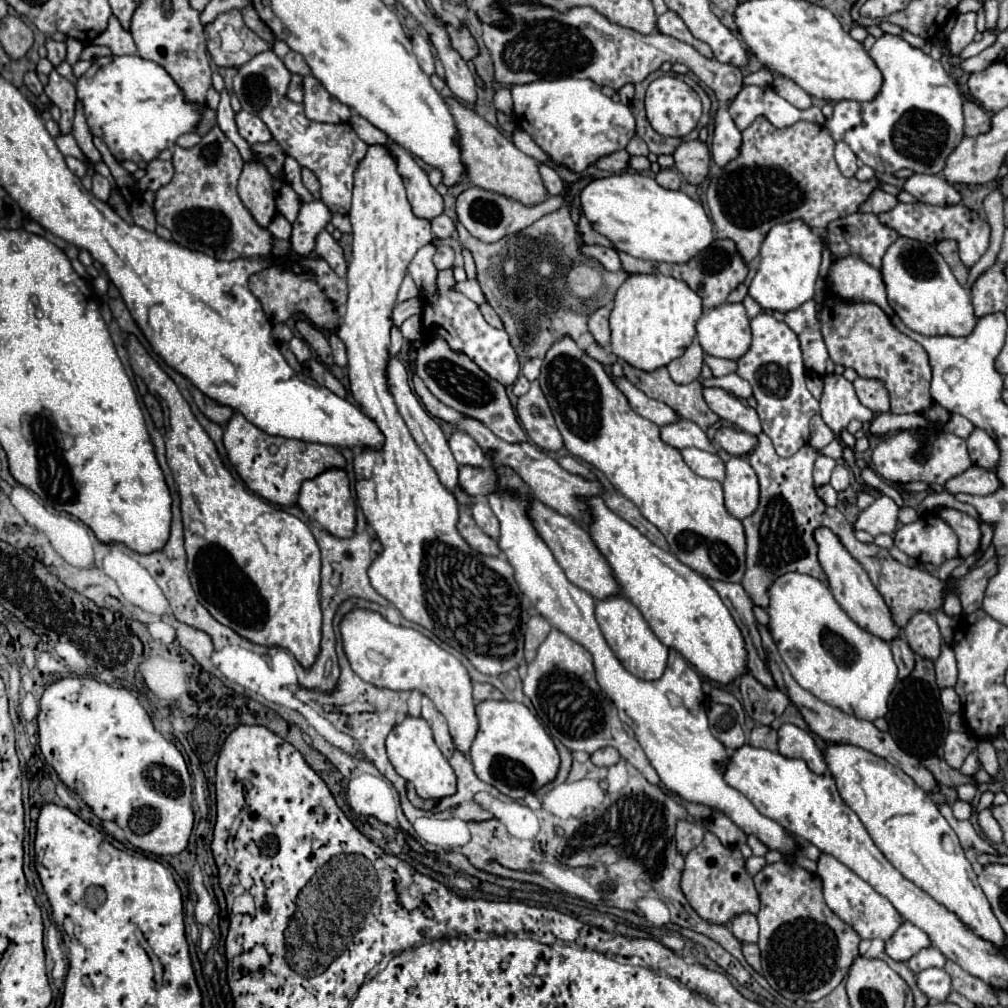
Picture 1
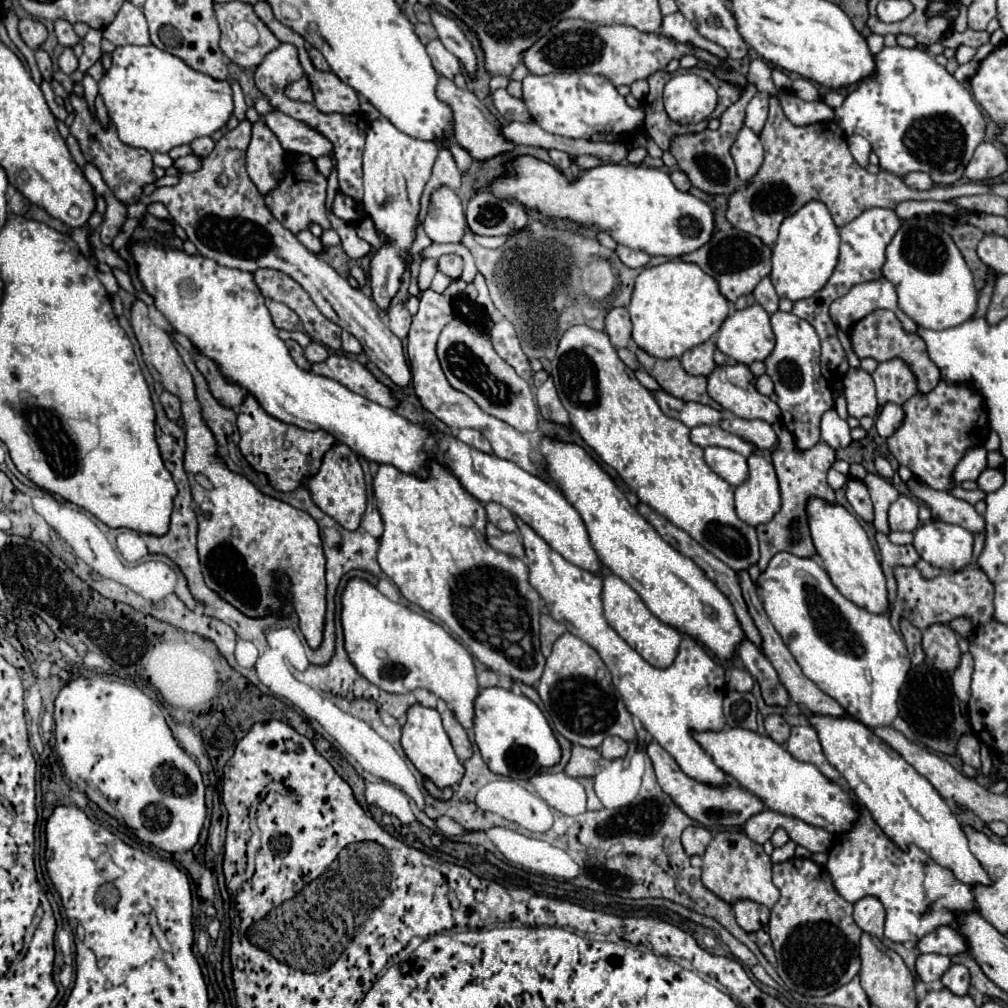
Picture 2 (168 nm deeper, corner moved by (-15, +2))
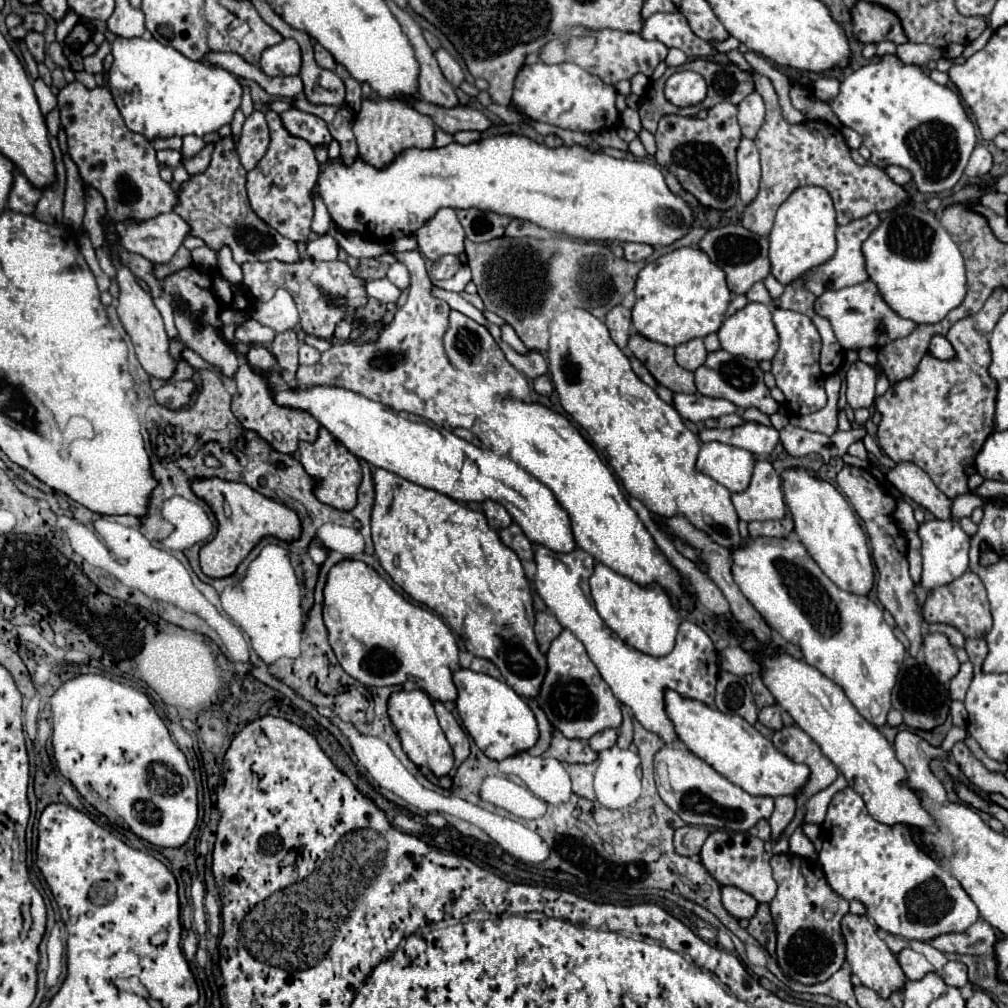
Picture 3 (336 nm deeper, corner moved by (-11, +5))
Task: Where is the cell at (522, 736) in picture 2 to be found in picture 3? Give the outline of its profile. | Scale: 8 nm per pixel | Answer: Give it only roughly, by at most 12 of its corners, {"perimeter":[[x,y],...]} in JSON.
{"perimeter":[[454,672],[456,710],[492,760],[532,748],[530,706],[502,680]]}

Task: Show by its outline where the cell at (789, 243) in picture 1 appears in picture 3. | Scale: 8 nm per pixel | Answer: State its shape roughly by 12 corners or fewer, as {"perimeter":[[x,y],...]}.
{"perimeter":[[820,186],[796,188],[768,236],[782,284],[836,252],[836,210]]}

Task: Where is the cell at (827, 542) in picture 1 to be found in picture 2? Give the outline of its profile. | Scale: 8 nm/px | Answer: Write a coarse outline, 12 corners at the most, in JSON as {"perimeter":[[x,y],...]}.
{"perimeter":[[808,503],[818,557],[858,607],[888,615],[886,577],[858,519]]}

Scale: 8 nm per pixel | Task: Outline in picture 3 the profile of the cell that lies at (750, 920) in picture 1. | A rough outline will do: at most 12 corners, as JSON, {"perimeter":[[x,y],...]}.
{"perimeter":[[734,886],[722,888],[722,904],[738,920],[750,920],[758,902]]}

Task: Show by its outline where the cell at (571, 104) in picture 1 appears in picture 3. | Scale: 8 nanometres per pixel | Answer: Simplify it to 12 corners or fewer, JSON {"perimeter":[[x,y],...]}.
{"perimeter":[[576,64],[524,66],[512,102],[568,130],[616,128],[616,90]]}

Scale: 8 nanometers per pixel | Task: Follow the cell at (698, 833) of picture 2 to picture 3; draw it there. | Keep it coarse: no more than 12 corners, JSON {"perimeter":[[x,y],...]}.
{"perimeter":[[698,826],[674,832],[674,848],[680,856],[700,852],[708,832]]}

